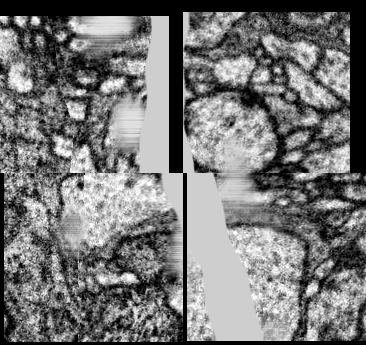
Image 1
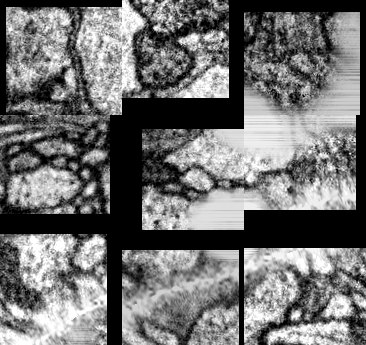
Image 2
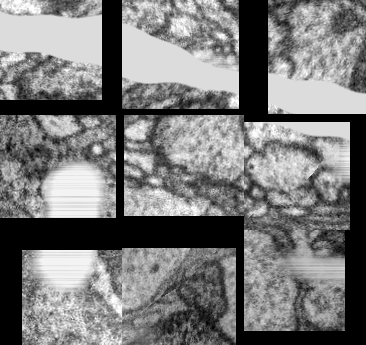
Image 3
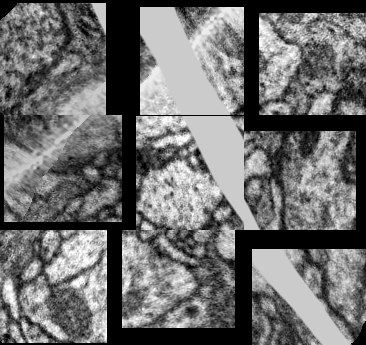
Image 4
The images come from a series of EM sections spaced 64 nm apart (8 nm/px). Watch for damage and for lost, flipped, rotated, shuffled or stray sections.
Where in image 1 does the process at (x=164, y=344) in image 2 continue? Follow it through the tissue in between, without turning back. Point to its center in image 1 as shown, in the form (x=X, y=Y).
(x=305, y=54)

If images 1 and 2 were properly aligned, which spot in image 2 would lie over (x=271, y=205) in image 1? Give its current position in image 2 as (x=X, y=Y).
(x=105, y=123)

